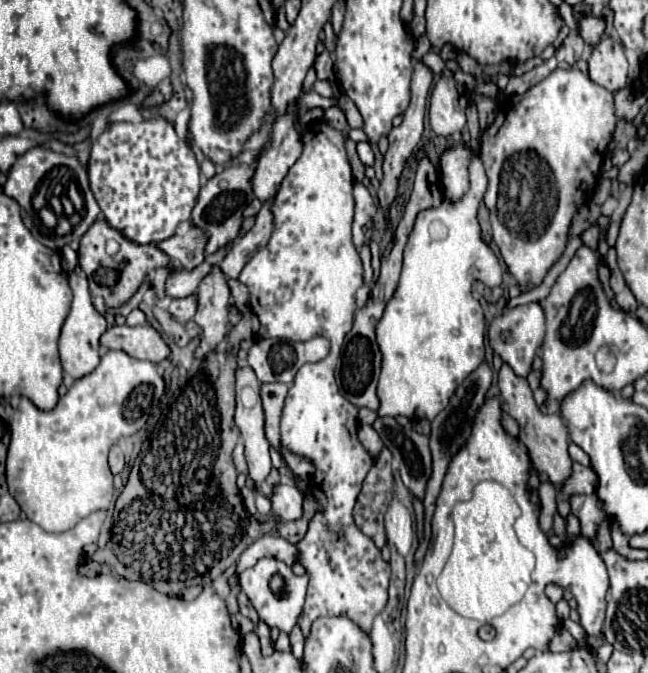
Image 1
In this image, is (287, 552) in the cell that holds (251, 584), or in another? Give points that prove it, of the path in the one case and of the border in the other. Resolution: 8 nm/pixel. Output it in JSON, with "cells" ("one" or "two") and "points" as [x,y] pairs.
{"cells":"two","points":[[237,575],[247,568],[254,566],[264,557],[279,559],[292,568]]}

